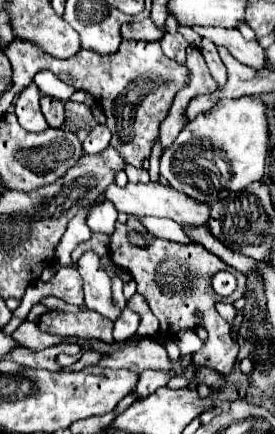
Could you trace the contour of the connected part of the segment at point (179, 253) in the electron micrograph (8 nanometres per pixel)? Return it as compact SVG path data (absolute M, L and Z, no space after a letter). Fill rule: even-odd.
M131 216L124 224L117 224L117 228L111 236L109 256L115 264L119 264L119 268L127 270L135 278L137 292L141 296L145 296L151 312L159 320L161 338L177 338L179 332L185 332L185 330L197 332L199 328L205 328L209 336L203 342L203 348L193 354L193 362L215 368L221 374L231 374L231 370L237 362L239 344L231 336L231 326L227 324L227 320L221 318L219 312L215 310L215 304L217 302L235 302L237 298L241 298L247 288L245 274L227 266L221 258L217 258L215 254L205 250L205 246L201 246L200 243L179 244L179 242L161 240L161 238L151 236L144 232L144 227L136 216ZM131 232L141 233L145 239L145 246L131 244L129 241ZM219 270L227 270L237 278L237 290L235 290L235 294L231 294L227 298L219 296L211 286L211 280Z

